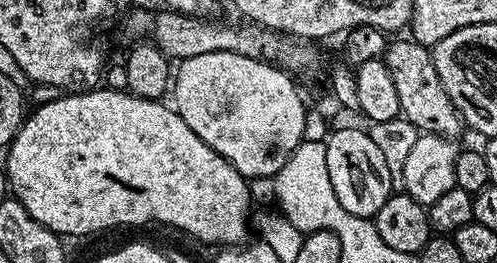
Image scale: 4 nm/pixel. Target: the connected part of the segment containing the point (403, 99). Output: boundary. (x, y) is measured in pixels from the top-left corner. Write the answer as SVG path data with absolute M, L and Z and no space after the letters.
M394 38L390 45L386 48L384 59L388 68L388 74L392 74L392 83L396 86L396 94L400 98L400 113L408 122L412 122L412 126L416 126L419 133L429 134L431 136L445 136L447 138L458 138L461 132L464 132L464 125L462 122L462 115L452 106L452 100L448 98L448 94L444 90L444 82L440 82L440 74L436 74L436 66L434 65L434 54L431 49L425 48L423 44L417 44L413 38L405 38L406 40L398 40L402 38Z

